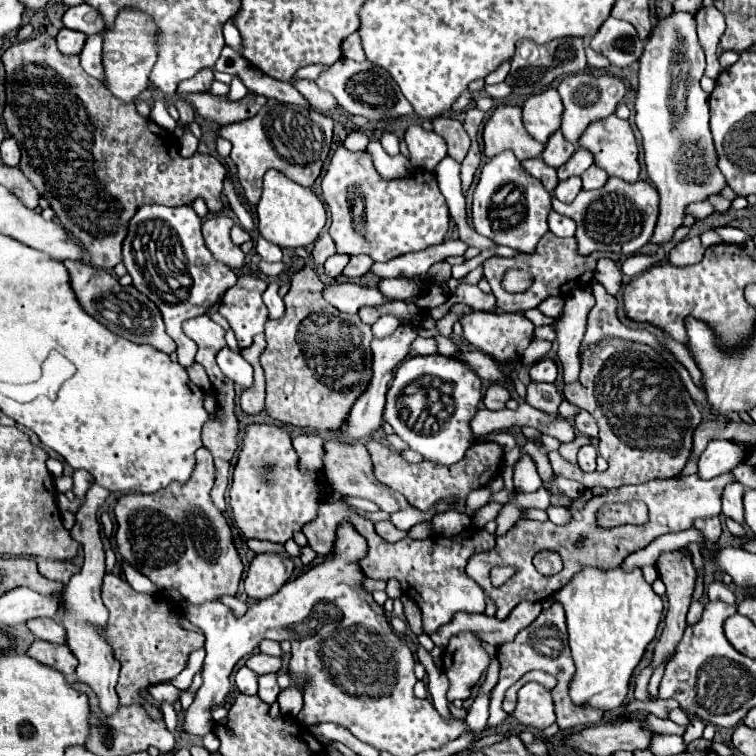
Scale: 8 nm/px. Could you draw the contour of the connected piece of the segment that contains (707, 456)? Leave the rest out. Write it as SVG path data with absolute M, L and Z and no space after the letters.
M712 440L708 444L708 448L702 452L700 462L698 462L698 474L700 478L708 480L714 476L720 476L724 472L734 470L742 460L744 460L746 452L742 446L738 446L736 442L728 442L728 440Z

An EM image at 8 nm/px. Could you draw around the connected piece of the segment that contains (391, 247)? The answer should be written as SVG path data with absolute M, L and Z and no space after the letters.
M338 146L334 152L330 166L322 178L322 196L330 208L330 236L336 244L338 254L366 254L376 262L388 262L408 252L418 252L434 244L442 244L444 236L450 228L450 214L448 204L438 188L434 172L422 172L422 168L412 168L410 176L386 180L382 178L374 164L368 150L364 152L350 152L344 146Z

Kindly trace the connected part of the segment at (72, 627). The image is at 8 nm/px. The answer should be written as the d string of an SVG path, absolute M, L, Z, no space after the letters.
M92 486L86 492L84 504L80 508L80 512L76 514L76 526L70 530L72 536L82 544L84 548L84 564L82 570L78 574L74 574L70 578L70 582L64 588L64 602L66 602L66 610L62 614L62 624L68 632L68 646L72 650L72 654L78 658L78 668L74 672L74 676L80 682L86 682L98 696L100 700L100 708L106 714L114 714L118 708L118 696L116 696L116 680L118 680L118 672L120 672L120 664L106 640L106 622L108 622L108 610L102 604L100 598L100 588L102 588L102 578L106 574L106 566L104 566L104 548L102 548L102 540L100 540L100 524L96 520L96 510L98 506L108 498L110 492L106 492L106 488L102 486Z

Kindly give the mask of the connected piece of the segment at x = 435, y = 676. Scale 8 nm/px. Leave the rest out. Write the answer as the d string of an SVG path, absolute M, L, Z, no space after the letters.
M416 644L416 654L418 654L418 660L424 664L426 672L428 672L428 678L426 678L426 686L428 686L428 692L430 692L430 700L434 704L434 708L438 708L438 712L444 716L444 718L452 718L452 714L448 712L448 700L446 700L446 692L448 692L448 678L446 674L434 666L432 658L430 658L430 652Z

